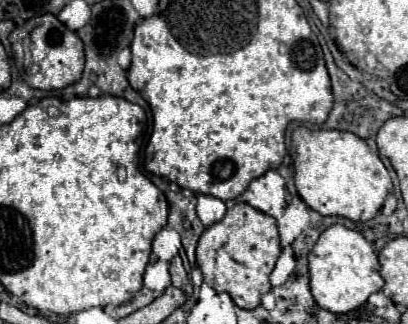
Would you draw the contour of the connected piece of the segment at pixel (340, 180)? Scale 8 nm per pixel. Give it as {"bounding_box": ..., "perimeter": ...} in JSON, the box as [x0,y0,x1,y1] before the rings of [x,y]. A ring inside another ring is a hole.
{"bounding_box":[292,127,392,223],"perimeter":[[[298,127],[292,133],[292,143],[295,147],[293,177],[298,195],[320,215],[340,215],[356,223],[368,221],[380,211],[386,195],[392,193],[388,169],[358,135]]]}

